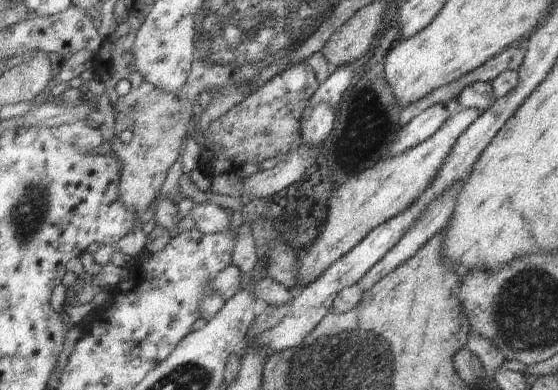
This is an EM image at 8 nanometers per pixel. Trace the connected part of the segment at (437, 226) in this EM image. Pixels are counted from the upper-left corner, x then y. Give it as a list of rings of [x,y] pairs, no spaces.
[[[467,180],[460,182],[455,188],[447,191],[439,200],[433,202],[426,211],[417,221],[412,228],[407,231],[404,235],[404,238],[399,241],[393,249],[379,262],[377,265],[373,266],[373,269],[358,282],[358,285],[361,286],[361,289],[365,292],[368,289],[374,287],[377,282],[380,282],[382,279],[385,279],[387,275],[393,273],[395,269],[401,267],[406,261],[409,261],[414,255],[419,253],[419,250],[425,245],[428,244],[439,232],[442,232],[448,226],[450,217],[453,215],[456,199],[459,195],[459,192],[462,190],[462,187],[466,184]]]

